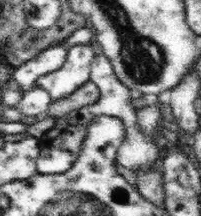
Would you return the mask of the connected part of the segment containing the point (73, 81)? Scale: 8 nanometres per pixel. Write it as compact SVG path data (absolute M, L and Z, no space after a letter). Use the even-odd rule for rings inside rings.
M77 43L66 49L65 61L56 71L41 75L36 86L48 90L53 100L63 99L90 81L90 68L96 54L91 44Z

